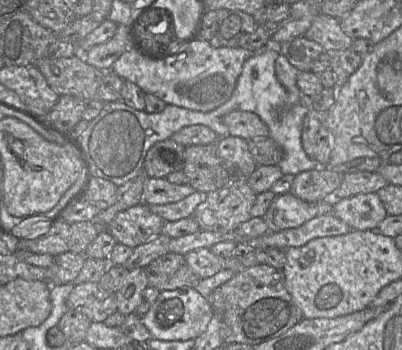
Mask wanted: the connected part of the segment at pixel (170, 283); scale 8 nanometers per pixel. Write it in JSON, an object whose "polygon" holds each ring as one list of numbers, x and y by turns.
{"polygon":[[168,252,146,268,148,286,160,292,180,288,195,288,201,279,188,266,184,255]]}

